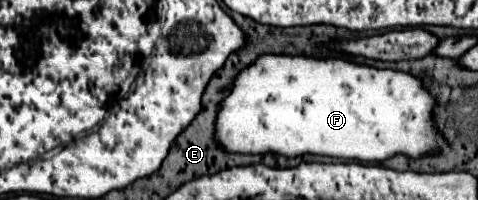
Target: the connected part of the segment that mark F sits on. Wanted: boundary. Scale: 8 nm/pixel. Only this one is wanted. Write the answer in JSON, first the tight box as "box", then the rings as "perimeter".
{"box":[216,55,446,161],"perimeter":[[[262,55],[250,67],[240,71],[234,81],[230,97],[222,101],[216,117],[216,139],[218,143],[234,153],[280,153],[286,157],[316,153],[342,159],[364,159],[384,161],[396,153],[408,157],[422,157],[428,151],[442,149],[446,139],[436,131],[432,123],[434,97],[424,89],[416,77],[358,65],[340,57],[312,59],[312,57],[290,57],[290,55]]]}

